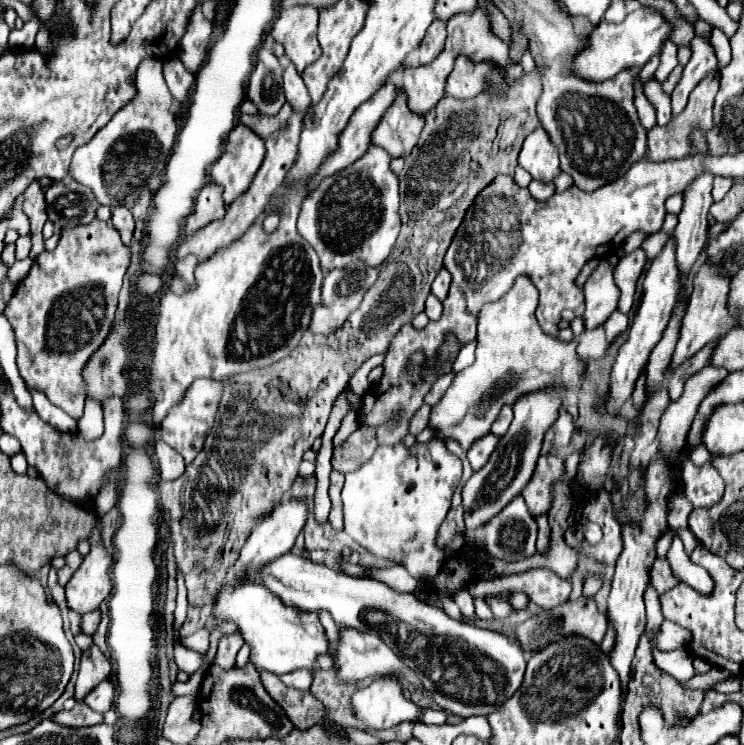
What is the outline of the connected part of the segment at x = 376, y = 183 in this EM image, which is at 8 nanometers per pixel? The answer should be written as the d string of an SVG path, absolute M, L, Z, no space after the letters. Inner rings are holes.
M370 144L368 152L360 160L356 160L346 170L340 170L340 174L326 178L324 186L318 186L304 200L300 216L298 216L298 232L318 252L324 272L334 270L334 268L344 268L358 258L368 262L368 266L378 266L388 258L388 254L390 254L390 250L392 250L392 246L400 234L400 228L402 228L400 214L398 214L400 182L398 182L398 176L392 172L390 162L392 162L392 156L384 148Z

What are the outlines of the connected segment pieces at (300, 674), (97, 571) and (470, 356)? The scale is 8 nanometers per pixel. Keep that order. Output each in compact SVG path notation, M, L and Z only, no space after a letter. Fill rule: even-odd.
M294 670L288 674L282 674L280 680L290 686L290 688L300 688L300 690L308 690L310 682L312 682L312 672L310 670Z
M94 516L94 528L90 532L90 552L84 556L80 568L74 572L66 584L68 606L80 614L96 610L112 592L110 570L114 566L114 556L102 544L100 518Z
M472 340L470 344L466 344L466 346L462 346L462 350L458 352L458 358L454 360L454 372L460 372L460 370L464 370L464 368L468 368L468 366L472 366L472 362L474 362L474 352L476 352L476 340Z

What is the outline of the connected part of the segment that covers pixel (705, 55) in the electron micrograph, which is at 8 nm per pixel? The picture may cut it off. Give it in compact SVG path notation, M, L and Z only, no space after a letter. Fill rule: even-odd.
M696 34L694 40L690 42L690 46L692 46L692 58L684 68L682 80L678 82L678 86L672 92L672 116L678 116L686 108L690 92L708 74L708 70L718 68L718 58L716 58L716 52L714 52L708 36Z

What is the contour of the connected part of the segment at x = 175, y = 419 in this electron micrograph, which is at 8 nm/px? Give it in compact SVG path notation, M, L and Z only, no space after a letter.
M196 380L192 384L192 390L188 390L188 394L184 396L184 400L178 406L174 406L174 410L170 410L168 418L162 422L162 426L164 426L164 442L170 444L178 454L182 454L186 464L190 464L198 456L198 452L202 450L210 428L214 426L224 388L226 388L224 382Z

